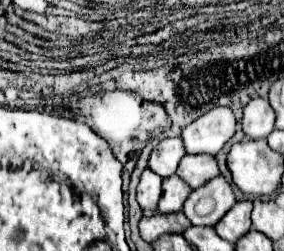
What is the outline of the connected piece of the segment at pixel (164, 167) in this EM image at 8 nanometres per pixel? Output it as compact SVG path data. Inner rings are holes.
M172 137L172 139L162 139L154 149L148 159L148 167L158 173L160 177L170 177L176 173L176 167L180 159L186 155L182 139Z

